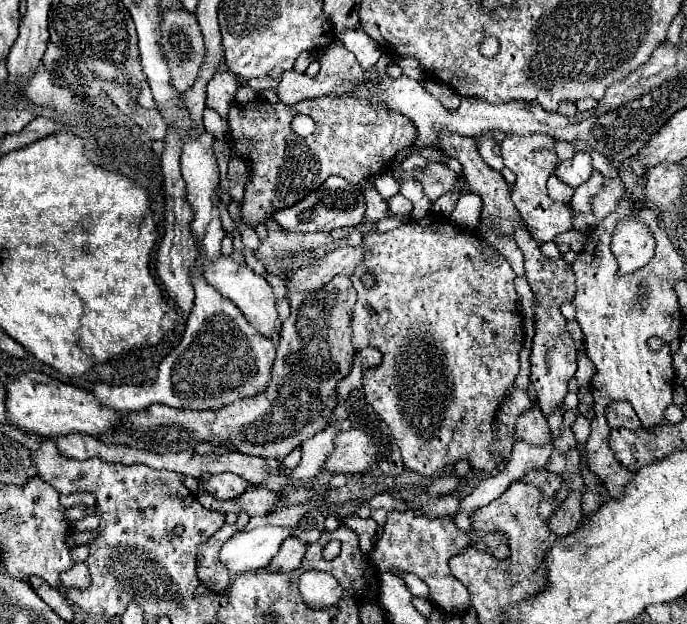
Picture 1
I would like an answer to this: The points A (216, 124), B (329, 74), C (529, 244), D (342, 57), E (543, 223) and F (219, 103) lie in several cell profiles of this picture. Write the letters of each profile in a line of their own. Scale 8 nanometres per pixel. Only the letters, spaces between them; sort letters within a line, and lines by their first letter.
A
B D
C
E
F

